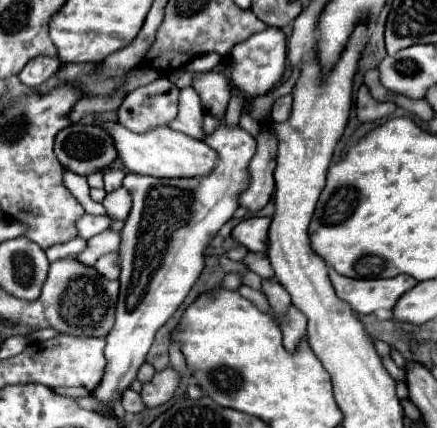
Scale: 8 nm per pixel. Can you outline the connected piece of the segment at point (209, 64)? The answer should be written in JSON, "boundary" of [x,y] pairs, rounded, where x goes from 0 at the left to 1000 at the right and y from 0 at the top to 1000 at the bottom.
{"boundary":[[[478,124],[478,129],[469,129],[469,133],[446,133],[428,157],[432,157],[432,166],[455,166],[455,171],[465,171],[465,166],[483,166],[492,152],[501,152],[506,147],[506,133],[501,129],[492,129],[492,124]]]}

